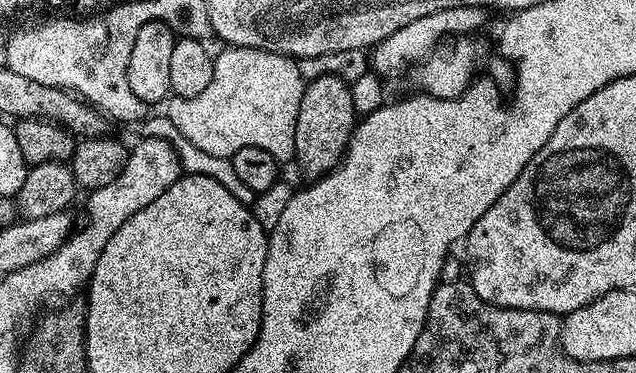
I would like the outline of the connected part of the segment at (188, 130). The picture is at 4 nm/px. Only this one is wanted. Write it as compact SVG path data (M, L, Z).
M233 45L221 50L220 54L215 54L213 75L206 89L194 98L169 96L162 105L163 115L170 119L182 136L208 155L231 158L244 147L250 146L266 151L278 163L291 162L296 153L294 127L306 84L306 77L300 74L300 69L296 66L299 64L293 58L283 57L281 53L271 53L265 49Z

